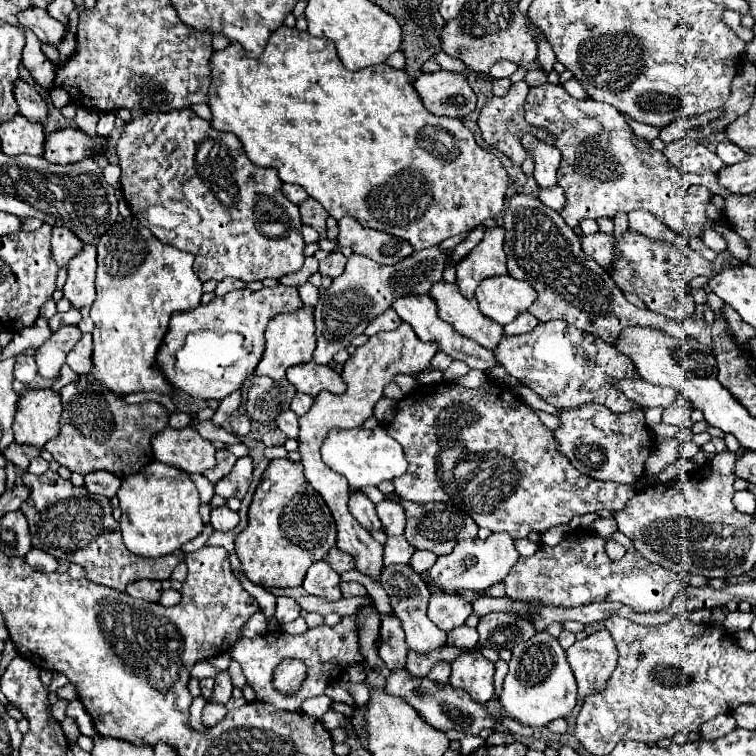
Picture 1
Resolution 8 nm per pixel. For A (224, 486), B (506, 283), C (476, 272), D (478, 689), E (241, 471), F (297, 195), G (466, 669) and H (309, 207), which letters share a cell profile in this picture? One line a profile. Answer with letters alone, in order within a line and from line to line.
A E
B
C
D G
F
H

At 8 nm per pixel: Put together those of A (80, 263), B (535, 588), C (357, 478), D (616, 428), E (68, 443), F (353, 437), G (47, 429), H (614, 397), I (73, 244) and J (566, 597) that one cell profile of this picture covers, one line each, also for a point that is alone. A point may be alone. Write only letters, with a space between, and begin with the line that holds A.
A
B J
C F
D
E
G
H
I

